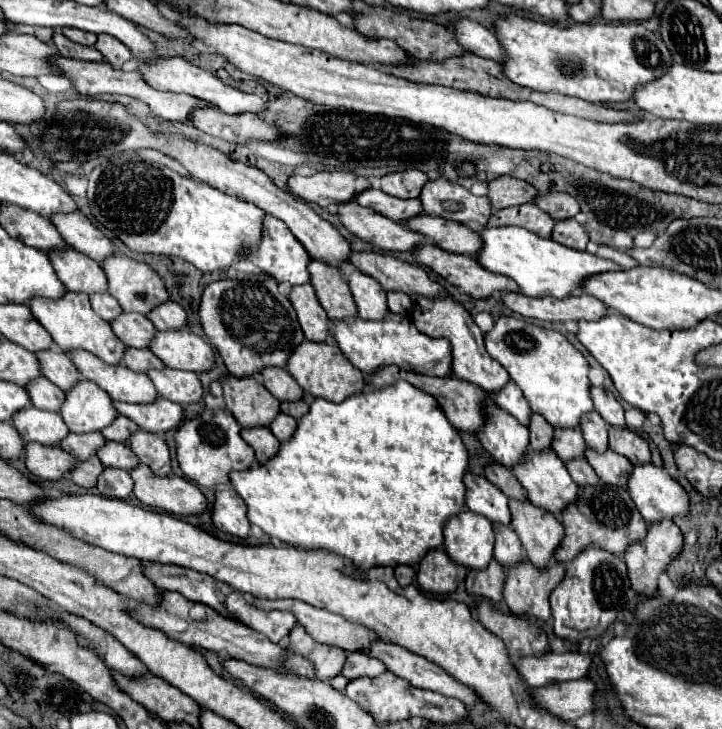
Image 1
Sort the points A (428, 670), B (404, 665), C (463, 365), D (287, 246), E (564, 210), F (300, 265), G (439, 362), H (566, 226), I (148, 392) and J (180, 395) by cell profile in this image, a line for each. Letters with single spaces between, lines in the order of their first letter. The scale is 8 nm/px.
A B
C
D F
E
G
H
I
J

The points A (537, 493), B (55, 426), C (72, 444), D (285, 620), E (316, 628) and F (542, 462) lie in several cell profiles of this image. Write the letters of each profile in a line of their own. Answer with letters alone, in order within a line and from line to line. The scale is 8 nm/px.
A F
B
C
D
E

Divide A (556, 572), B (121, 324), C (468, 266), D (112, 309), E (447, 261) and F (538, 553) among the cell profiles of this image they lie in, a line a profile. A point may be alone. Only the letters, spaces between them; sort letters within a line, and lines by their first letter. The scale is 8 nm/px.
A
B
C E
D
F

